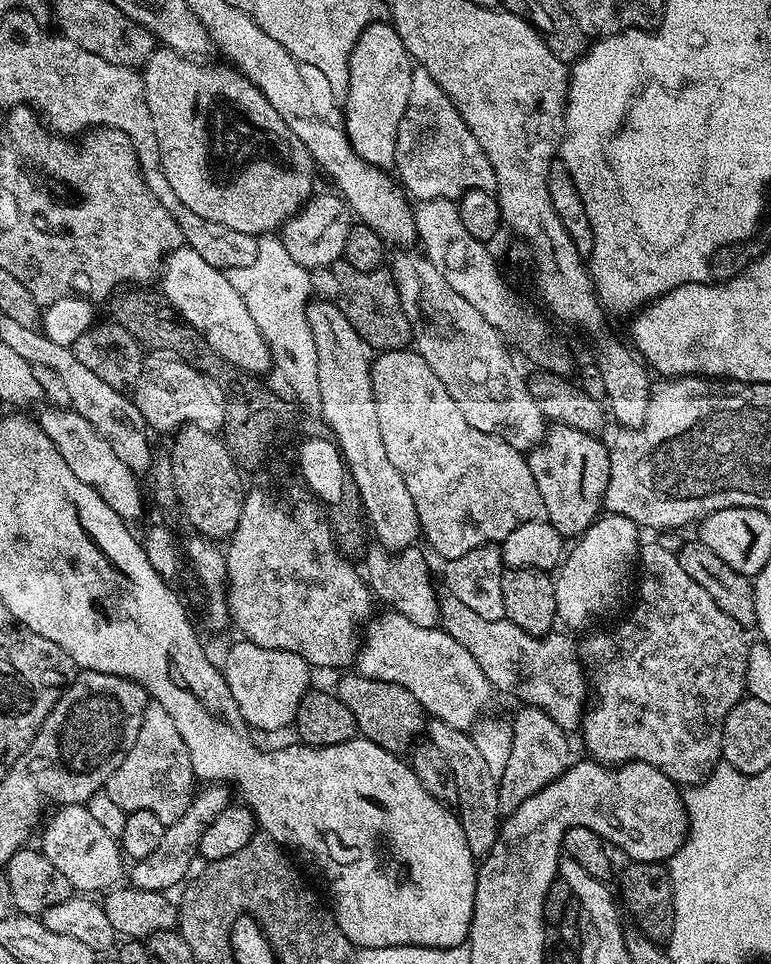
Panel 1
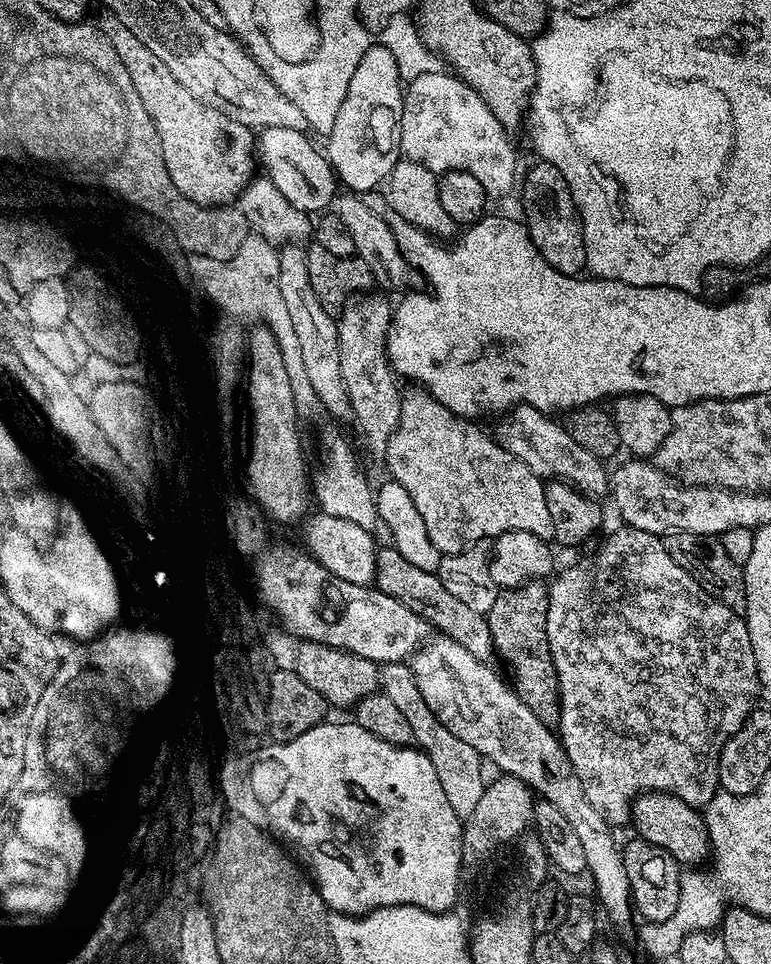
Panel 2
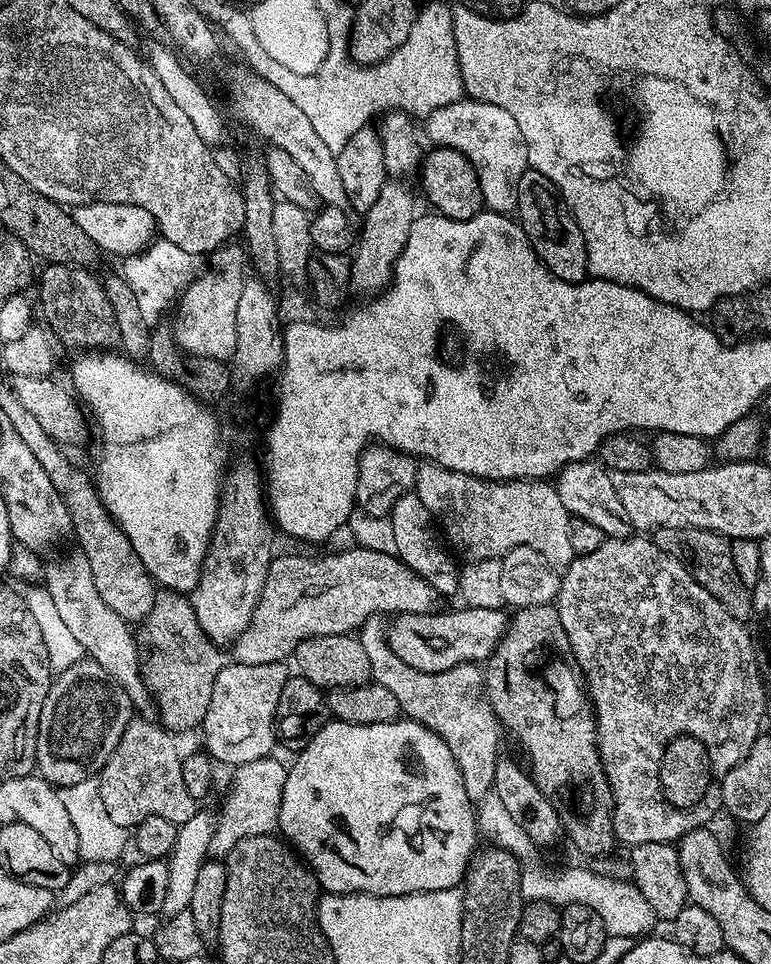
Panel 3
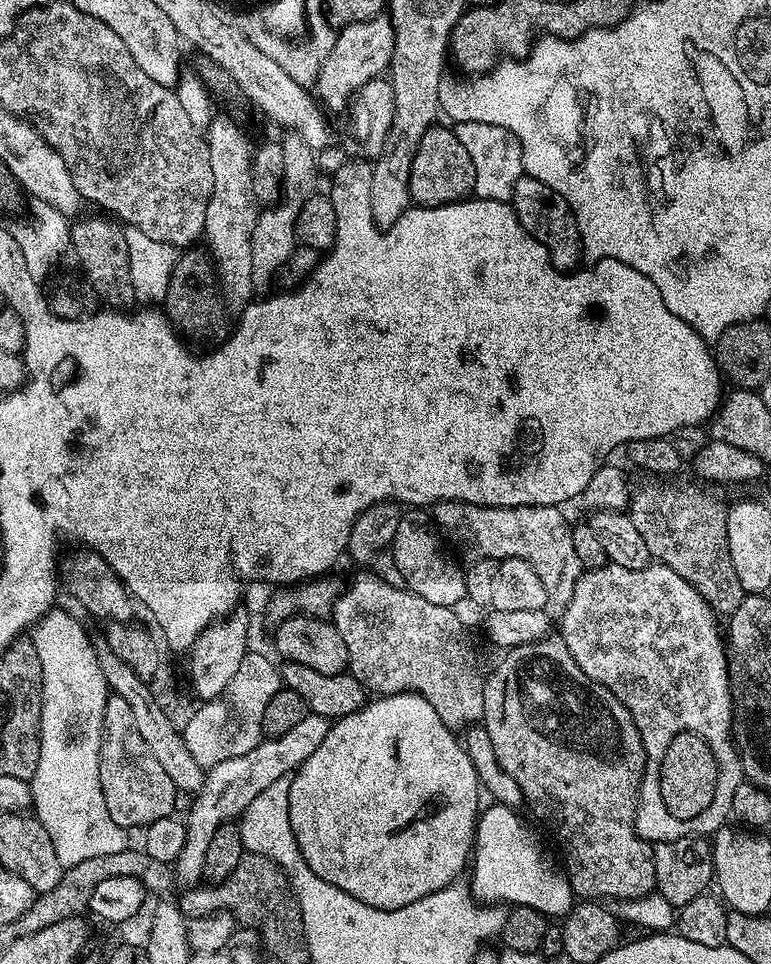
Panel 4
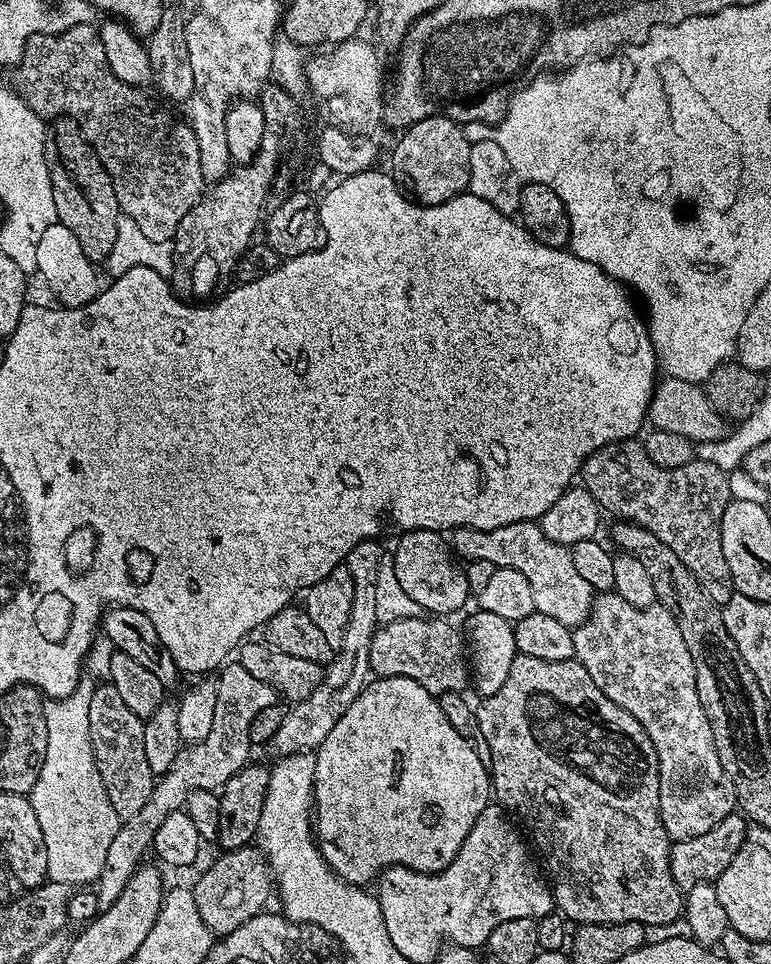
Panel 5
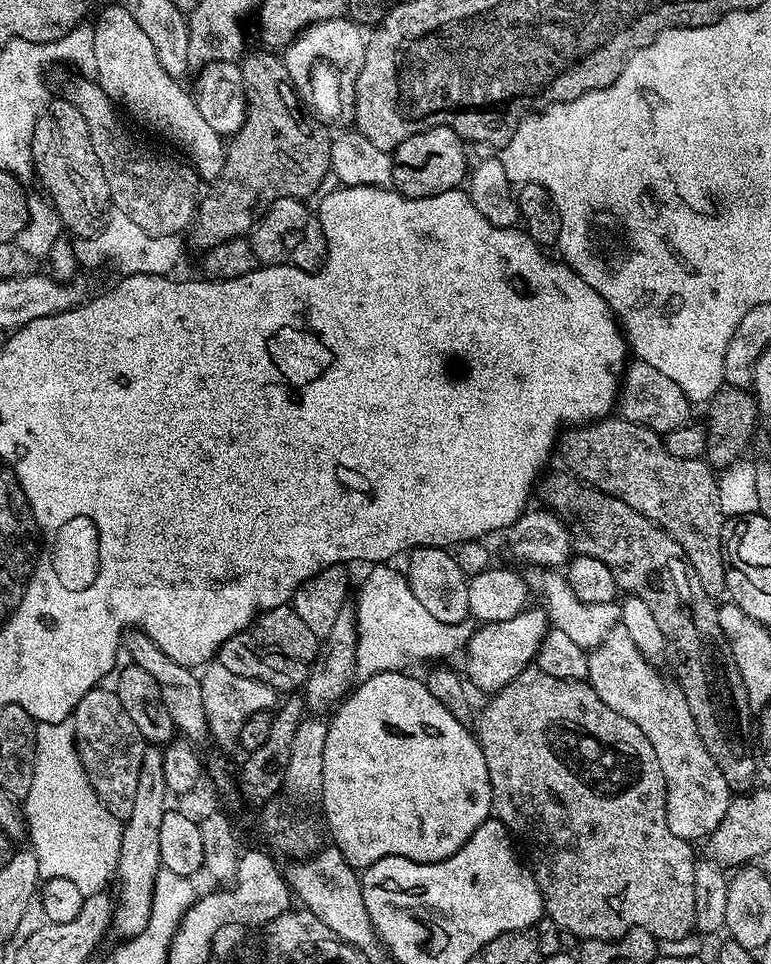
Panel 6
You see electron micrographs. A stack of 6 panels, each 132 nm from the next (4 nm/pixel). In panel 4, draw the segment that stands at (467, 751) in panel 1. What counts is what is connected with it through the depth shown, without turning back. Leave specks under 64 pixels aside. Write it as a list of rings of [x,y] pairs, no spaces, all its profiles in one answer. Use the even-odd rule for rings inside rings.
[[[375,574],[369,576],[360,576],[348,589],[341,591],[336,596],[330,613],[331,623],[335,624],[338,634],[342,634],[342,640],[346,642],[346,650],[348,651],[348,667],[347,671],[355,676],[367,689],[376,691],[380,696],[393,696],[399,692],[414,692],[416,695],[426,698],[426,702],[430,702],[430,706],[434,706],[434,710],[438,710],[438,718],[442,718],[442,722],[447,728],[453,730],[467,729],[469,726],[475,725],[477,722],[483,721],[484,718],[484,682],[485,677],[480,676],[480,668],[476,665],[476,656],[472,653],[472,648],[467,644],[468,636],[464,633],[464,628],[460,625],[460,620],[455,616],[452,608],[443,608],[442,606],[434,606],[434,602],[426,602],[426,598],[422,598],[418,593],[409,590],[407,587],[395,588],[381,580]]]

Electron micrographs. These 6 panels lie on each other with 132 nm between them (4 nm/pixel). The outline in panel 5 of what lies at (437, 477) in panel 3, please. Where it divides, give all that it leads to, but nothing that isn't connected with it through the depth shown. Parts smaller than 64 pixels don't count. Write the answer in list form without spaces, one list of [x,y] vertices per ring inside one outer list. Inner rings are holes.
[[[535,520],[514,522],[494,530],[454,528],[450,532],[450,547],[457,557],[465,561],[490,562],[495,568],[513,568],[518,570],[518,574],[526,574],[536,611],[550,614],[550,618],[562,622],[567,628],[577,628],[592,613],[594,593],[590,582],[578,574],[571,551],[565,545],[546,538]]]

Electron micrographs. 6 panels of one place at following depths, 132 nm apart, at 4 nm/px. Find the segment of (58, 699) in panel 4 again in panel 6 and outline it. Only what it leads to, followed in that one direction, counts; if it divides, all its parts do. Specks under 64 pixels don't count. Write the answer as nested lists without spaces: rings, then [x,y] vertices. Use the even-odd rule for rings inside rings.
[[[37,723],[34,782],[30,782],[30,790],[22,798],[22,807],[26,836],[29,841],[32,839],[30,847],[38,858],[41,877],[66,878],[86,894],[104,892],[107,889],[108,876],[110,880],[120,857],[122,824],[110,814],[110,810],[106,810],[106,806],[98,798],[84,764],[76,753],[76,731],[72,729],[71,723]]]

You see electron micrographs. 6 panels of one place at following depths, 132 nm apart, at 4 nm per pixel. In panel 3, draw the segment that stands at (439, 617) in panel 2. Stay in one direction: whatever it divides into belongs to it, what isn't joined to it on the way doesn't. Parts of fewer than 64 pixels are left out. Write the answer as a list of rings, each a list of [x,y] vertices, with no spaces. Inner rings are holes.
[[[359,546],[351,547],[337,556],[320,556],[316,559],[312,556],[277,555],[266,574],[264,589],[258,598],[258,606],[254,610],[250,626],[231,645],[231,659],[246,666],[278,664],[287,661],[287,656],[289,659],[296,647],[311,636],[347,636],[355,633],[365,620],[384,614],[380,612],[431,612],[437,607],[438,594],[434,586],[430,586],[426,578],[406,567],[399,556]]]

